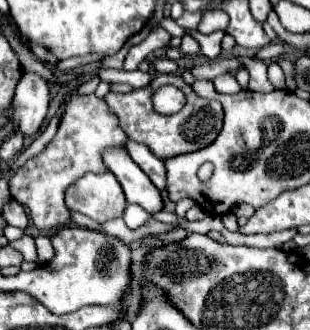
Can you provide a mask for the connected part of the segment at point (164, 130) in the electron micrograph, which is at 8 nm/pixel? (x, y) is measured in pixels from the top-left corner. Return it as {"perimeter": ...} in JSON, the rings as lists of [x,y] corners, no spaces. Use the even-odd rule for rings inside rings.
{"perimeter":[[[160,74],[157,78],[153,78],[147,88],[141,88],[141,90],[131,90],[127,94],[115,94],[115,92],[109,92],[105,96],[105,102],[109,106],[109,110],[113,114],[117,114],[119,118],[119,126],[129,134],[131,140],[137,140],[141,144],[145,144],[157,158],[173,158],[173,156],[181,156],[181,154],[189,154],[189,152],[197,152],[205,146],[209,146],[217,134],[221,132],[221,126],[223,126],[223,108],[219,102],[215,100],[203,100],[203,98],[197,98],[197,94],[193,92],[193,88],[189,84],[183,82],[181,76],[177,74]],[[163,85],[174,85],[177,88],[181,88],[189,102],[185,104],[185,108],[173,116],[161,116],[161,114],[155,114],[153,106],[151,106],[151,94]],[[159,120],[169,120],[169,124],[159,124]]]}

